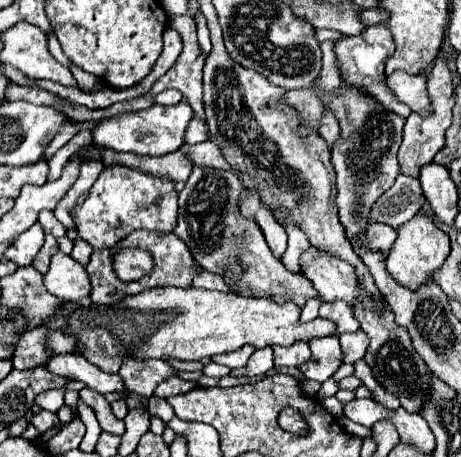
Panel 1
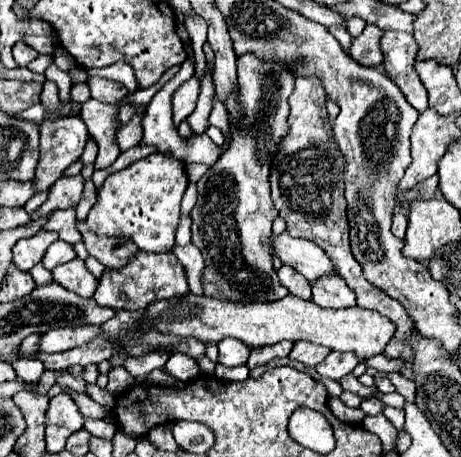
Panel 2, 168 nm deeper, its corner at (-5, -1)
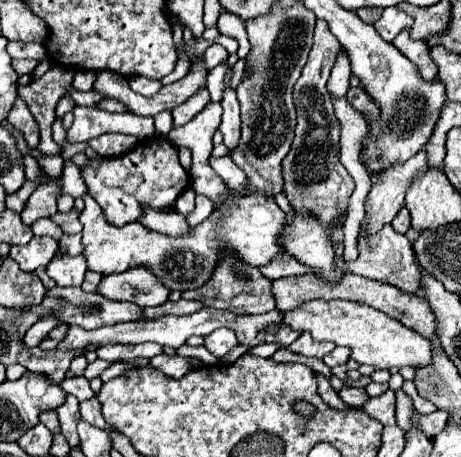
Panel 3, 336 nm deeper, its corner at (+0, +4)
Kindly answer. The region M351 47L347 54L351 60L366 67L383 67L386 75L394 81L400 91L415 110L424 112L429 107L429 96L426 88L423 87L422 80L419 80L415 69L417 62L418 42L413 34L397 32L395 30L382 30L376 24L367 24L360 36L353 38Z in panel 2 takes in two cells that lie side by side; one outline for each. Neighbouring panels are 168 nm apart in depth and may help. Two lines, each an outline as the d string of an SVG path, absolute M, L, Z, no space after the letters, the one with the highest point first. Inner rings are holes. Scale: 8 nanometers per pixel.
M367 24L360 36L353 38L347 54L351 60L366 67L381 67L383 65L383 53L380 41L385 30L378 28L376 24Z
M387 30L383 33L380 45L383 53L383 69L394 81L415 110L424 112L429 107L429 96L415 69L418 42L413 34Z

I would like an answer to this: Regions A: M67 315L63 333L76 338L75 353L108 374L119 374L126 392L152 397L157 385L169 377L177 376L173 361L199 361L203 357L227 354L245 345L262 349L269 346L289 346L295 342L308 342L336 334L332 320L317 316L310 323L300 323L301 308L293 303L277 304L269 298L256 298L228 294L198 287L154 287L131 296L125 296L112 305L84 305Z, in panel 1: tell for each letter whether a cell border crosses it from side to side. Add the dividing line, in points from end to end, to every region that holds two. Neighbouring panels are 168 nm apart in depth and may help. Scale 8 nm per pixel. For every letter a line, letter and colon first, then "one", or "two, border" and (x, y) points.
A: two, border (171, 361), (157, 358), (139, 360), (128, 357), (118, 368), (118, 373)

